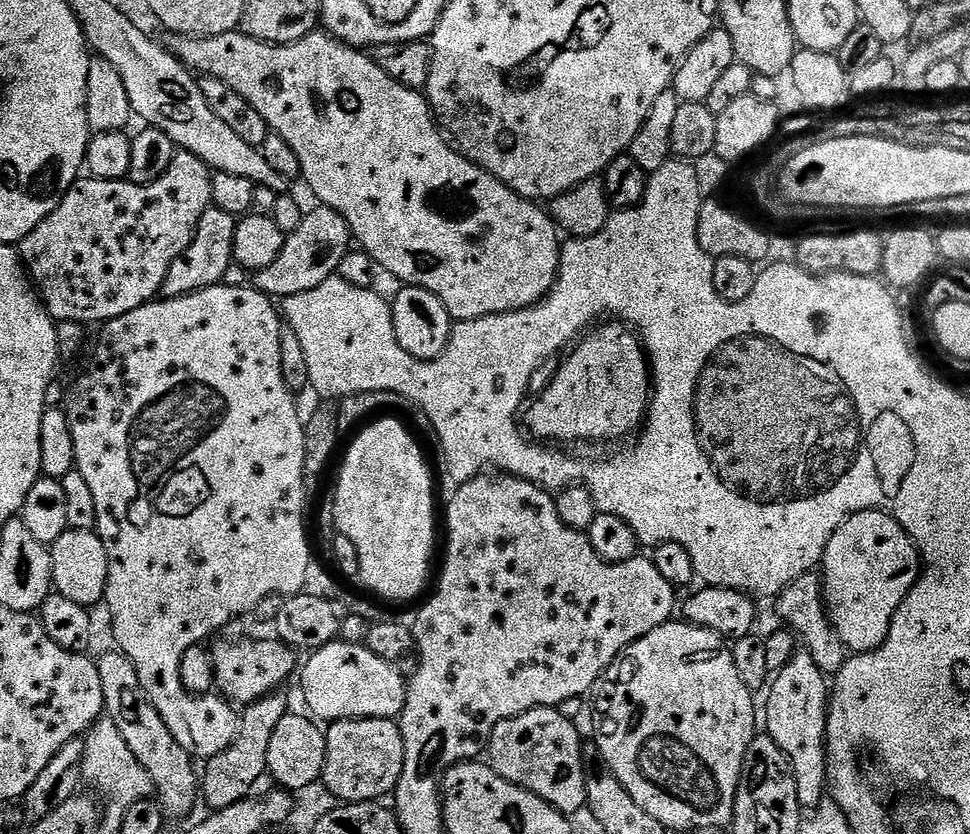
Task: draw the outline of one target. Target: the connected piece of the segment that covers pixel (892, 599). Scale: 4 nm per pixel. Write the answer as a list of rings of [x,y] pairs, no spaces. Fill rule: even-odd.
[[[855,512],[824,548],[822,593],[826,612],[849,653],[875,652],[882,646],[898,606],[920,581],[920,550],[904,527],[887,512]]]

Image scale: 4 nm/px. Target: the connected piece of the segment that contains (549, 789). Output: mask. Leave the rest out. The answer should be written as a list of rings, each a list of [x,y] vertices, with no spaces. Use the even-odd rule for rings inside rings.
[[[532,708],[520,716],[498,722],[498,726],[488,741],[486,756],[489,756],[487,759],[490,761],[490,766],[499,776],[519,784],[528,792],[533,792],[547,804],[553,804],[558,811],[573,814],[572,812],[578,811],[579,808],[581,811],[588,803],[584,763],[582,762],[584,749],[579,730],[560,712],[563,711],[556,708]]]

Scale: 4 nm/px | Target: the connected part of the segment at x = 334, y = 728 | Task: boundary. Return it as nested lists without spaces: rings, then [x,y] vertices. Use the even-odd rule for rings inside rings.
[[[337,720],[329,723],[324,737],[326,742],[326,762],[322,784],[328,787],[332,796],[337,796],[337,801],[357,804],[363,800],[379,801],[384,795],[395,793],[396,783],[402,774],[404,765],[404,743],[400,733],[399,723],[390,720]]]

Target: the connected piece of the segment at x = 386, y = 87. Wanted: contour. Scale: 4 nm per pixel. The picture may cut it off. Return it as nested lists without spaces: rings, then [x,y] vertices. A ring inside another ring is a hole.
[[[237,30],[235,32],[227,32],[226,34],[218,34],[217,36],[197,36],[195,38],[180,38],[177,39],[176,48],[174,47],[175,55],[179,56],[183,62],[184,67],[191,70],[196,74],[203,74],[205,76],[213,76],[218,78],[222,82],[226,82],[226,86],[230,86],[234,90],[238,90],[238,94],[242,94],[242,98],[246,98],[246,102],[250,102],[250,106],[254,106],[254,110],[258,110],[258,114],[262,114],[262,118],[266,118],[269,129],[275,135],[281,136],[286,142],[286,146],[290,146],[290,150],[294,150],[294,154],[298,158],[300,163],[300,176],[302,180],[308,183],[308,188],[317,196],[319,203],[325,208],[334,210],[341,216],[341,218],[348,223],[348,230],[352,233],[352,239],[357,245],[366,253],[370,254],[372,261],[378,265],[381,269],[384,268],[392,276],[397,276],[398,279],[404,280],[405,285],[415,286],[417,288],[425,288],[430,290],[430,294],[434,294],[442,302],[442,306],[446,306],[446,310],[452,315],[453,321],[459,322],[462,320],[473,320],[474,318],[482,318],[483,316],[493,316],[494,314],[502,314],[503,312],[513,312],[514,310],[522,310],[526,306],[531,304],[537,304],[539,300],[543,300],[547,296],[548,291],[554,286],[556,281],[556,275],[560,269],[560,250],[562,247],[561,237],[558,235],[558,229],[556,227],[556,221],[552,219],[551,215],[547,211],[544,212],[539,203],[533,202],[520,196],[514,190],[510,190],[504,183],[498,178],[494,178],[485,168],[480,168],[472,160],[468,159],[463,152],[457,150],[449,141],[446,139],[445,133],[438,127],[438,121],[435,116],[432,115],[432,107],[429,106],[427,99],[417,89],[407,88],[402,86],[398,82],[394,82],[394,78],[390,78],[390,74],[386,74],[386,70],[379,63],[376,64],[368,57],[361,49],[354,48],[350,44],[343,44],[342,41],[337,40],[335,36],[329,34],[324,30],[313,30],[308,33],[307,36],[303,36],[301,40],[295,40],[293,44],[266,44],[262,40],[256,40],[253,36],[245,34],[243,31]]]

